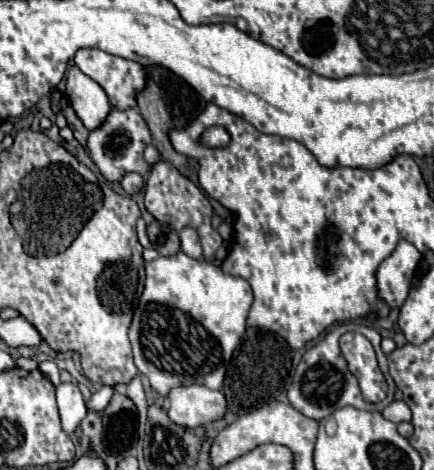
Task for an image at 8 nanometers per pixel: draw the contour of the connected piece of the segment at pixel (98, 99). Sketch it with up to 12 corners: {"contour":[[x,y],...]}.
{"contour":[[76,66],[66,94],[88,130],[112,110],[106,92]]}

